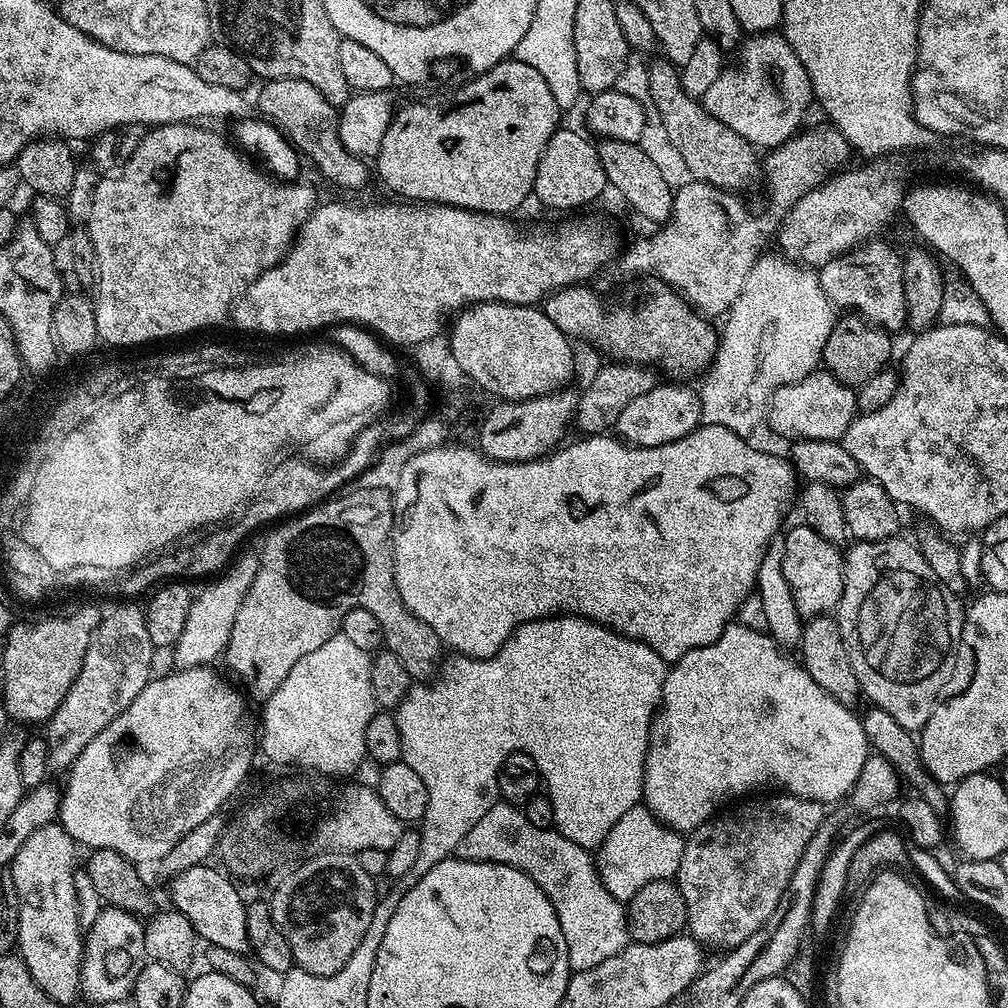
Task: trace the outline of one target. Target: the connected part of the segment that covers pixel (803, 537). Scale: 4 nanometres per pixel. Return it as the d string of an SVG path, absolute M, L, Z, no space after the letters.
M803 522L797 524L797 528L790 529L788 533L785 531L783 533L785 536L782 536L786 582L790 582L790 594L794 596L794 606L798 608L798 614L802 618L822 616L831 613L840 603L840 595L844 589L844 557L841 549L826 538L822 538L822 534L814 534L814 530L810 530Z

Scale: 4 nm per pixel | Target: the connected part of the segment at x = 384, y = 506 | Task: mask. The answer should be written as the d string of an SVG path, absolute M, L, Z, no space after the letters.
M360 486L356 491L344 494L346 493L321 501L300 515L277 525L274 528L276 530L265 538L264 549L259 549L258 574L254 574L254 582L246 598L242 598L242 606L238 606L234 630L230 630L228 647L222 657L223 663L228 663L229 670L240 679L239 687L258 702L268 700L278 686L282 685L294 664L339 633L342 618L346 618L350 610L359 608L370 610L370 614L378 618L384 631L383 647L393 652L402 666L406 666L409 676L431 677L441 663L442 645L438 634L434 634L426 622L419 620L401 602L396 589L392 565L395 501L391 491L387 488Z

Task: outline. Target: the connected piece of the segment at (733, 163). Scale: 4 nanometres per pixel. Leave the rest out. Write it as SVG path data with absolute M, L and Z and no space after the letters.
M661 61L648 66L650 104L656 108L666 138L690 172L689 177L727 191L743 192L752 187L762 174L762 166L752 144L713 118L701 101L686 94L682 90L677 67L669 61Z

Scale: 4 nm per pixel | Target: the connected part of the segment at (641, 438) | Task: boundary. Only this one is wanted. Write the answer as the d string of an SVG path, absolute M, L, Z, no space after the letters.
M658 384L630 403L620 414L615 425L617 435L631 447L653 448L666 445L684 437L701 423L701 400L699 393L686 384Z

